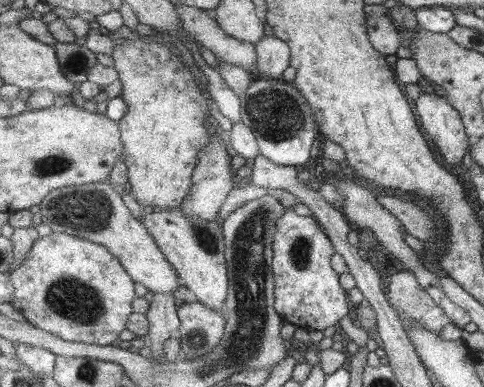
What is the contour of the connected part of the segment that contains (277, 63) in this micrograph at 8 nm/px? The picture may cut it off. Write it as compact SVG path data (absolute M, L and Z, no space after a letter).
M276 36L265 37L256 44L258 54L257 70L264 77L281 79L284 71L291 66L291 49L286 41Z

